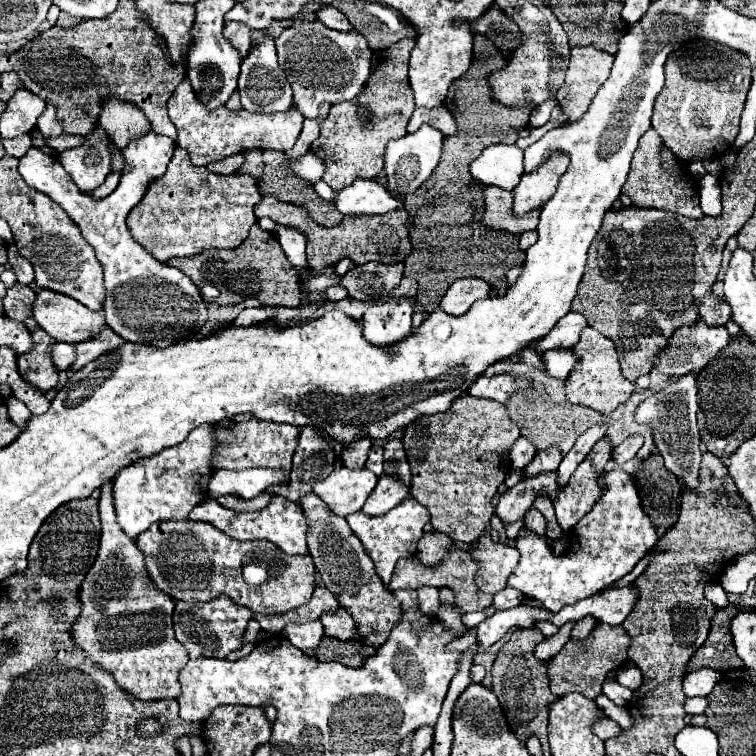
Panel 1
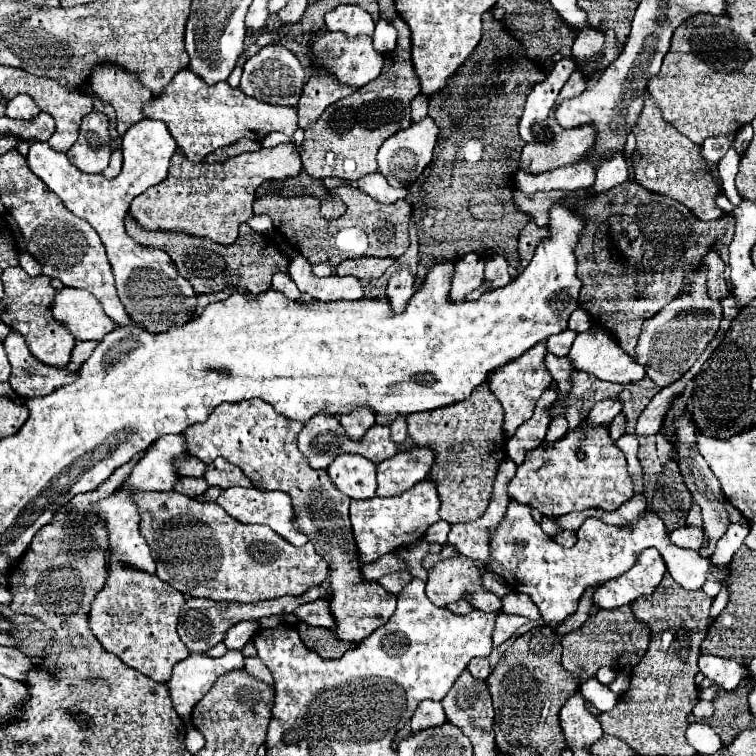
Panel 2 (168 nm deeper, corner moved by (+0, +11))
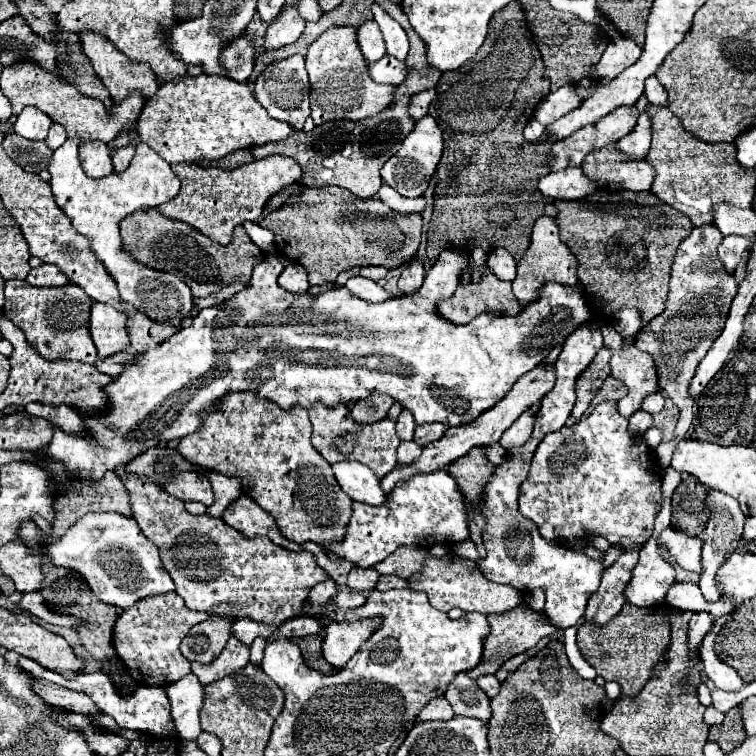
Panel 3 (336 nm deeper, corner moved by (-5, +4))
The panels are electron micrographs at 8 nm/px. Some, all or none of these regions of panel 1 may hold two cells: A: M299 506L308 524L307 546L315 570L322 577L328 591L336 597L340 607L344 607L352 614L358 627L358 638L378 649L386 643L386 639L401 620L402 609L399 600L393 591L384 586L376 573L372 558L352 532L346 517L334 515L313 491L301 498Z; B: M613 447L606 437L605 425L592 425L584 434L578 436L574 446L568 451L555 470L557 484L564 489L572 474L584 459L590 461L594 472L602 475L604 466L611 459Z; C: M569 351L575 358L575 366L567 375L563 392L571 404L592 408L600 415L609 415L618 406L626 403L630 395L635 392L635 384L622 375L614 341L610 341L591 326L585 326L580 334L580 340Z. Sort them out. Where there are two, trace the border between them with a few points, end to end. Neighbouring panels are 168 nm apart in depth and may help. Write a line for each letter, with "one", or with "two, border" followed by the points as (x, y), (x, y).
A: one
B: two, border (605, 436), (589, 450), (585, 456), (586, 458)
C: one

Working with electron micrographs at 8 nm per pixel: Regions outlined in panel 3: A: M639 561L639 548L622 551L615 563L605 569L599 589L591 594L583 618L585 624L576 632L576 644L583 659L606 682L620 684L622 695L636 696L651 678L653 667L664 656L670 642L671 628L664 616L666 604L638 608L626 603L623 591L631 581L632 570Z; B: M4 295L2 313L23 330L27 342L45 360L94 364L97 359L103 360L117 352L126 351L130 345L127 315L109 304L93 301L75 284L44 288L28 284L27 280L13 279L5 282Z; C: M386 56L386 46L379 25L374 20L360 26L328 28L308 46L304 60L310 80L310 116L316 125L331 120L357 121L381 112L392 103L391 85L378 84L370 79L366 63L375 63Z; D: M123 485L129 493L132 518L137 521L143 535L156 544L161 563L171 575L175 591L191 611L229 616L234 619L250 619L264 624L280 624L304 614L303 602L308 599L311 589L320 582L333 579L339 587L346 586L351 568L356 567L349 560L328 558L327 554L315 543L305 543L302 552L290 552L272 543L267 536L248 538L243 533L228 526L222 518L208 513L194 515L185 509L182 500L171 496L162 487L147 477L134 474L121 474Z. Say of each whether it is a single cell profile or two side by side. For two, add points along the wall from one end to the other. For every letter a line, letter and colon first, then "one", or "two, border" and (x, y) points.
A: two, border (626, 603), (607, 623), (602, 625), (586, 623)
B: two, border (93, 301), (89, 308), (87, 328), (98, 358)
C: two, border (356, 27), (356, 44), (366, 62)
D: two, border (304, 549), (307, 549), (314, 556), (316, 563), (331, 578)

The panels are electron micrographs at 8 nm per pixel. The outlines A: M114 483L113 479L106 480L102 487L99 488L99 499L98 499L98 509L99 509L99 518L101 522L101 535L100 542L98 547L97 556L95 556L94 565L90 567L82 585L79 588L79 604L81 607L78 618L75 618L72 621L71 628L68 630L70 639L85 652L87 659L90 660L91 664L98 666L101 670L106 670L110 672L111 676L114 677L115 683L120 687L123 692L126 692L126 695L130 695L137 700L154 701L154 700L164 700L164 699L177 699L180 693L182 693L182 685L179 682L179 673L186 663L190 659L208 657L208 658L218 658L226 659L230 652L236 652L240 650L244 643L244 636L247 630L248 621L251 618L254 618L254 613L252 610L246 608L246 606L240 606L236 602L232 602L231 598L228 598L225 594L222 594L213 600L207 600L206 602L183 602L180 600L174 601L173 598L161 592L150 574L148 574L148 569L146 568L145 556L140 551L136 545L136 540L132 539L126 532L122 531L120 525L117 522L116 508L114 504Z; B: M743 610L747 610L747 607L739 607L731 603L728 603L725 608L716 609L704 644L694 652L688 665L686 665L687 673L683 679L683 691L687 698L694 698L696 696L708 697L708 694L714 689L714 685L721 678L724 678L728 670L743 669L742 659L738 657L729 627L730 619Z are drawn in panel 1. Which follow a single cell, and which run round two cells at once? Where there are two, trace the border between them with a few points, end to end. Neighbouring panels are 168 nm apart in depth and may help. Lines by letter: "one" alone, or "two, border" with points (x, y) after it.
A: two, border (175, 601), (172, 611), (173, 632), (175, 638), (187, 651), (190, 658)
B: two, border (687, 672), (697, 667), (706, 666), (716, 669), (723, 675)

